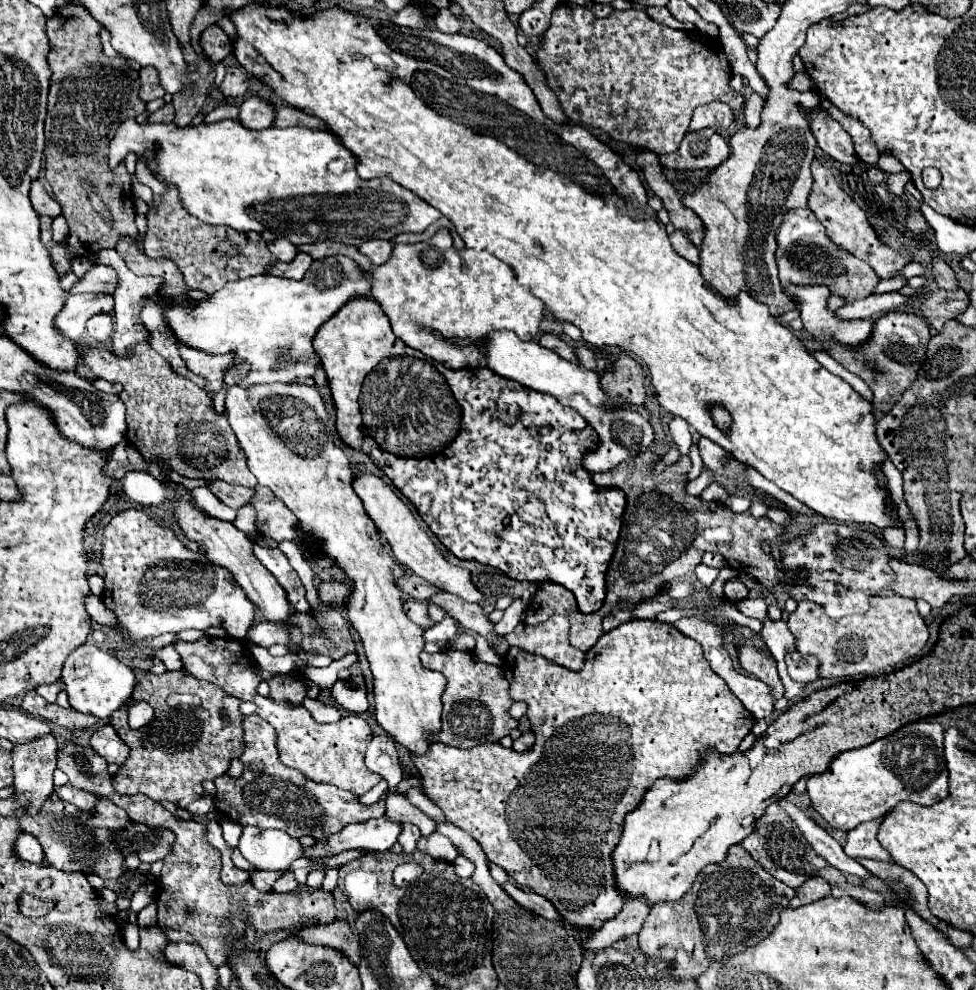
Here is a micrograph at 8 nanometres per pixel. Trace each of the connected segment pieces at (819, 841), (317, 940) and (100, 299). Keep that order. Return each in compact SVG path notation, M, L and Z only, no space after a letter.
M782 798L778 800L780 808L786 810L786 814L790 816L790 820L800 828L800 832L804 834L804 838L810 842L810 846L816 850L816 854L822 854L822 858L826 858L830 862L830 866L834 866L836 870L840 872L848 872L848 874L854 874L858 878L868 878L868 872L864 866L860 866L856 860L848 858L842 850L842 846L824 830L820 828L818 824L814 824L808 814L798 808L794 802L790 802L788 798Z
M334 920L324 926L316 924L316 926L300 930L298 936L310 944L334 946L334 948L342 950L356 966L360 962L360 946L358 946L358 940L352 932L352 926L346 920Z
M78 294L68 296L64 310L56 316L56 328L66 338L72 338L74 342L80 342L86 322L100 312L110 312L114 308L112 296L100 296L100 294Z

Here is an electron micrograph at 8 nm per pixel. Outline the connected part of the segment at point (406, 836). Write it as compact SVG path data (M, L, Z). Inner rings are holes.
M404 824L404 830L400 832L398 842L402 844L402 848L404 848L406 854L412 854L412 852L416 850L416 842L418 842L418 838L420 838L420 830L418 830L418 826L414 826L414 824Z

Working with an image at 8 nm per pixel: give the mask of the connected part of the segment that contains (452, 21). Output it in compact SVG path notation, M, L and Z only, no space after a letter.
M440 8L440 16L434 16L434 24L440 32L458 32L458 20L450 8Z

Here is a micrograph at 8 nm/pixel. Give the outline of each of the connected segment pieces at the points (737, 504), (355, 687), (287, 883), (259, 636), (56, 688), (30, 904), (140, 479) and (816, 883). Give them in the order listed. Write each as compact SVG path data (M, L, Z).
M730 495L724 505L735 513L742 513L750 508L751 500L742 495Z
M356 676L356 678L348 678L348 680L338 680L332 688L332 698L336 704L340 704L342 708L362 714L370 708L368 704L368 692L364 686L364 678Z
M284 872L276 882L274 882L274 886L272 886L272 890L276 890L276 892L292 892L294 888L296 888L298 884L296 884L296 880L294 880L294 876L292 876L292 872Z
M258 622L258 624L252 624L248 628L248 634L246 634L246 640L256 644L256 646L272 646L272 644L288 644L288 632L282 624L274 624L272 622Z
M58 680L58 682L52 682L52 684L44 684L44 686L38 686L36 692L46 700L46 702L56 702L56 694L64 690L64 682Z
M22 894L20 896L20 912L24 916L30 916L30 918L38 918L38 916L44 916L48 910L52 910L54 902L52 900L42 900L42 898L34 898L30 894Z
M126 472L122 478L122 490L128 498L132 498L140 506L158 506L164 500L168 500L172 494L156 480L154 476L146 472Z
M814 876L810 880L806 880L798 890L796 890L796 896L792 898L790 906L792 908L800 908L804 904L810 904L810 902L816 902L816 900L822 900L830 896L830 884L820 878L820 876Z

